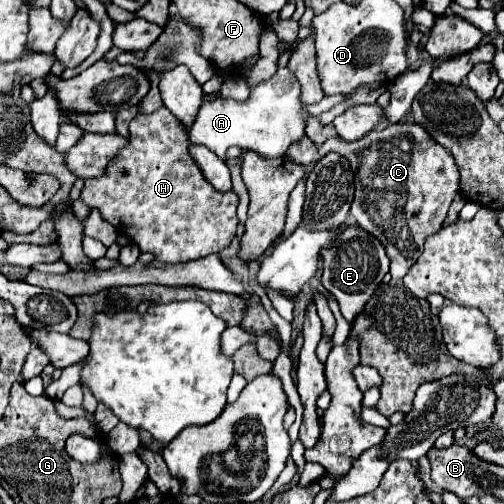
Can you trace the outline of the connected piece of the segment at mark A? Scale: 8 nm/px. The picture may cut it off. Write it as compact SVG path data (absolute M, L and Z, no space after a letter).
M279 68L269 80L263 80L251 86L251 96L245 102L231 98L215 98L213 102L203 102L195 124L189 134L189 142L203 144L219 158L233 146L241 150L253 150L263 158L283 158L291 144L299 142L305 136L305 122L311 118L311 112L301 100L301 84L289 68Z

